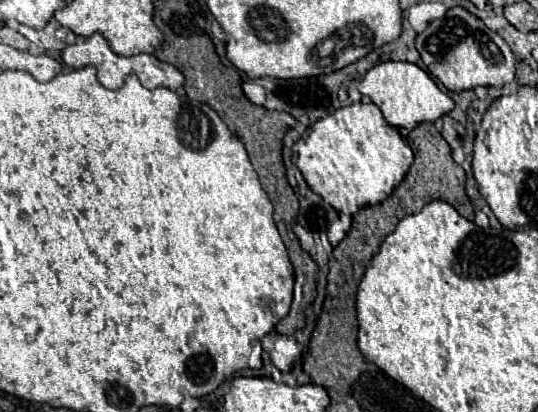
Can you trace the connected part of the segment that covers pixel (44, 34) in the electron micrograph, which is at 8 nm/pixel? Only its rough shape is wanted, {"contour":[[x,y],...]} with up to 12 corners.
{"contour":[[52,19],[44,29],[20,25],[18,31],[40,49],[64,49],[66,41],[56,39],[60,29]]}

